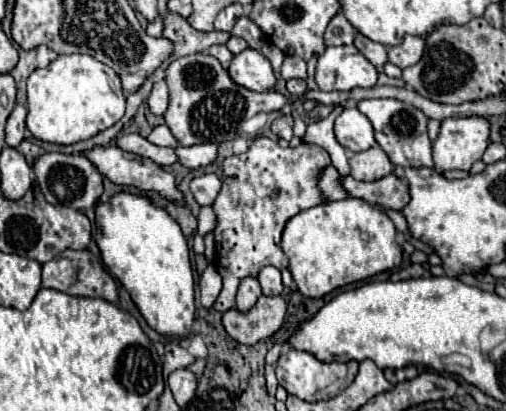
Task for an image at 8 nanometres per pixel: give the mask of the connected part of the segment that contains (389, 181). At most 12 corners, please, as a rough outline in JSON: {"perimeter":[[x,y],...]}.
{"perimeter":[[386,175],[370,183],[342,177],[348,197],[400,211],[406,181]]}

